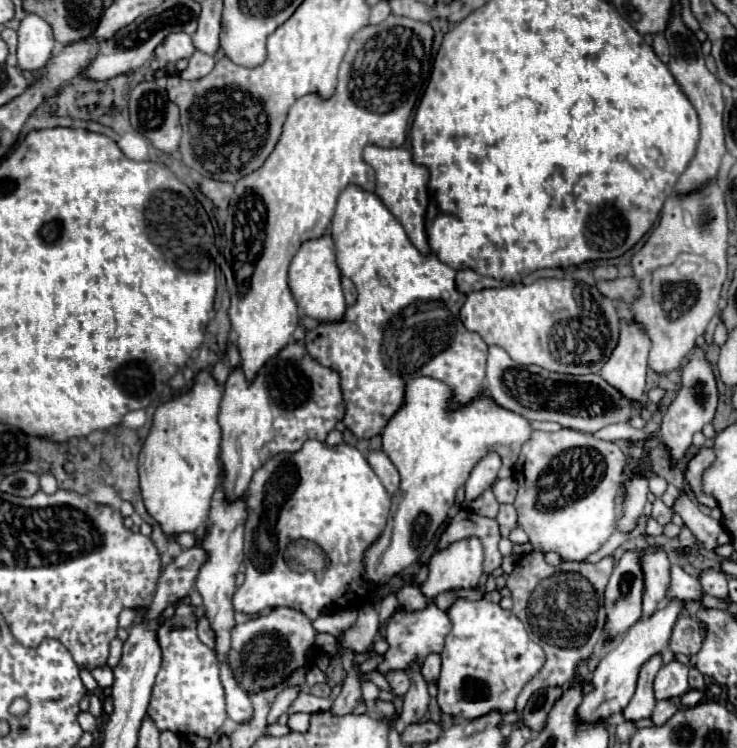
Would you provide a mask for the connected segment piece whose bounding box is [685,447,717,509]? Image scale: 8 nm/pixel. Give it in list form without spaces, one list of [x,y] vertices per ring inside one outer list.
[[[701,447],[699,453],[689,459],[687,469],[685,469],[685,481],[689,483],[689,489],[693,491],[697,503],[705,503],[711,509],[717,507],[717,501],[713,497],[707,497],[707,495],[701,493],[701,475],[711,465],[713,459],[715,459],[715,453],[711,449],[707,449],[707,447]]]

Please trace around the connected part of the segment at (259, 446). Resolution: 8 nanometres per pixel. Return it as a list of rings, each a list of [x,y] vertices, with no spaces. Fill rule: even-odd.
[[[289,341],[273,359],[269,359],[259,369],[253,383],[245,379],[241,367],[235,367],[225,381],[225,391],[223,391],[221,411],[219,411],[219,425],[221,425],[221,431],[223,431],[221,469],[227,469],[223,487],[229,495],[229,499],[241,497],[247,491],[253,473],[265,461],[269,461],[273,455],[299,451],[301,445],[305,443],[305,439],[325,441],[327,435],[335,429],[335,425],[343,419],[343,415],[345,415],[345,401],[343,401],[343,395],[341,395],[339,373],[317,363],[307,353],[303,341]]]

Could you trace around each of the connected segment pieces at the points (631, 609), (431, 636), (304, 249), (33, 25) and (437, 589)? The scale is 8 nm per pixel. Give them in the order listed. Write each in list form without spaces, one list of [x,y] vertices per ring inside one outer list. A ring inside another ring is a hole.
[[[625,551],[611,573],[605,589],[605,609],[609,619],[605,645],[641,619],[641,597],[645,589],[641,555],[643,551]]]
[[[429,605],[423,611],[417,613],[405,613],[405,611],[397,611],[385,627],[385,639],[389,643],[389,651],[385,653],[383,663],[379,665],[379,671],[385,671],[385,667],[397,667],[397,669],[405,669],[413,659],[417,659],[417,655],[421,655],[421,663],[425,659],[425,655],[429,653],[441,653],[443,645],[445,645],[445,635],[451,631],[451,623],[449,617],[435,605]]]
[[[329,233],[305,241],[289,267],[289,287],[303,315],[317,321],[341,321],[345,315],[345,297],[341,289],[341,271],[335,263],[335,243]]]
[[[27,15],[19,25],[17,65],[25,71],[41,71],[53,57],[55,41],[51,27],[37,15]]]
[[[467,537],[433,553],[429,559],[429,577],[421,585],[427,597],[463,587],[473,589],[483,573],[483,545],[477,537]]]

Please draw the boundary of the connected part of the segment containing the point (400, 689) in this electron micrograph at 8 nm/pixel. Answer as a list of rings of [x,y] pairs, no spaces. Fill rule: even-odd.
[[[389,671],[389,673],[385,673],[385,679],[391,685],[395,695],[403,697],[407,693],[407,689],[409,689],[409,677],[405,675],[405,671]]]

